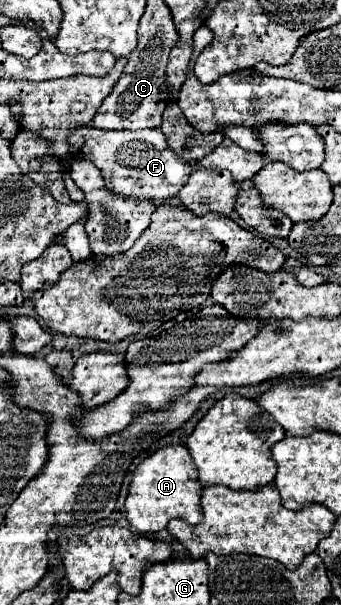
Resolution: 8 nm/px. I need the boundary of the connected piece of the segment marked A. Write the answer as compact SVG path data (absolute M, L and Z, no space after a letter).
M168 445L146 457L134 471L134 481L130 483L130 493L126 499L128 523L140 533L158 533L170 519L184 519L198 525L202 521L200 495L202 485L198 481L198 469L188 449L182 445Z

